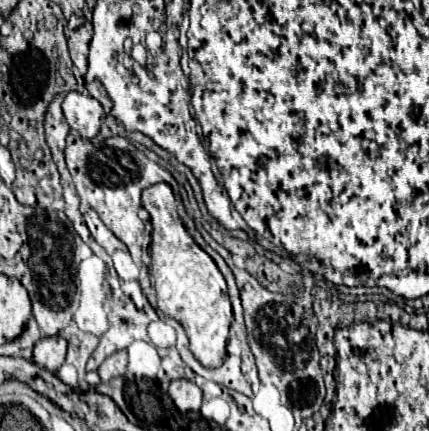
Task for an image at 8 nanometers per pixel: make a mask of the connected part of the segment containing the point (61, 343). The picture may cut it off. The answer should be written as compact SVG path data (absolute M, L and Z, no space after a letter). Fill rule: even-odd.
M60 336L42 338L34 346L34 364L36 366L56 372L64 364L64 358L66 358L66 340Z

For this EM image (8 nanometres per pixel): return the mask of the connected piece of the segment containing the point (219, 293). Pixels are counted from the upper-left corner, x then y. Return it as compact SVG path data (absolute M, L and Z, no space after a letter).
M160 182L146 188L142 192L142 206L148 210L152 222L150 274L158 296L158 310L182 324L194 358L206 368L216 368L226 356L228 328L232 323L232 306L226 280L216 262L186 232L176 212L174 194L168 184Z

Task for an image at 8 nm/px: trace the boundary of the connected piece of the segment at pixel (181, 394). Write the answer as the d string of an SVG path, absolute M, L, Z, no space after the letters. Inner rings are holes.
M172 380L168 394L170 394L170 398L174 400L174 404L180 412L200 410L202 390L194 382L190 382L190 380Z

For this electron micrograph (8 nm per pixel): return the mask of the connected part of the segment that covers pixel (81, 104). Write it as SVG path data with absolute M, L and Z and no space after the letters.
M68 92L62 102L64 118L72 130L76 130L82 138L94 138L100 130L100 118L104 114L98 100L88 94Z

